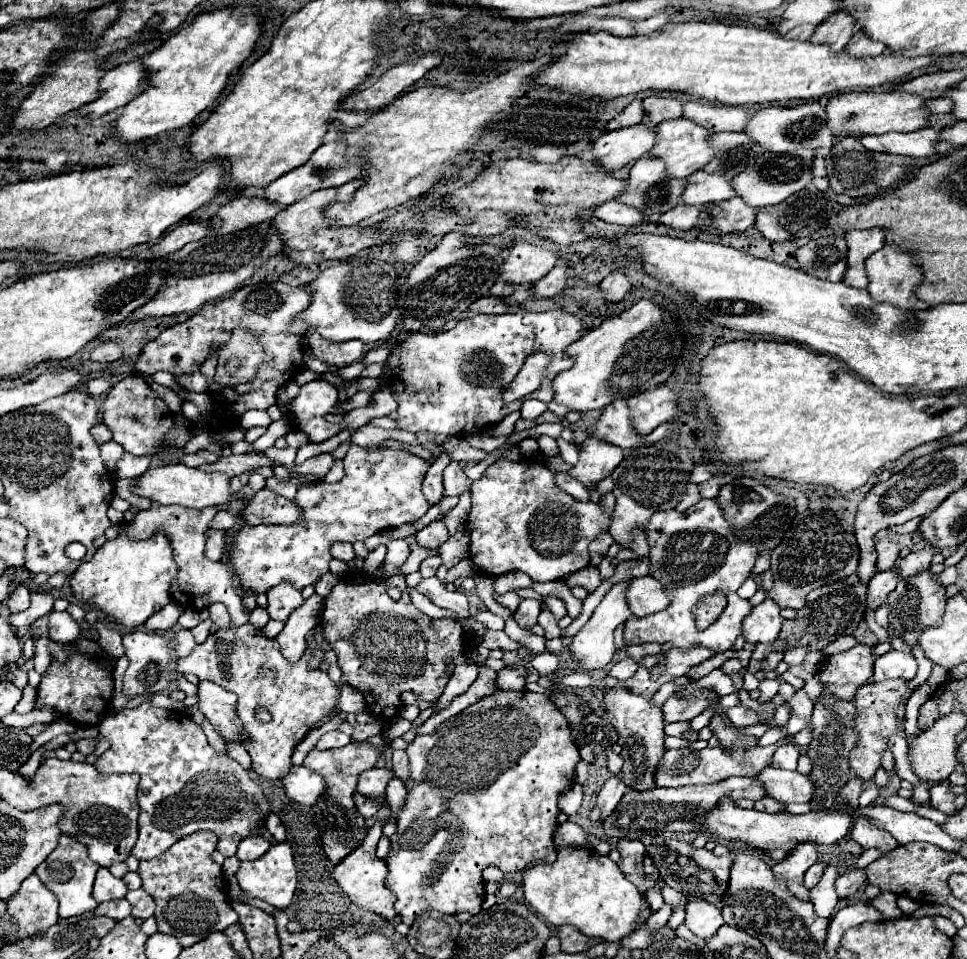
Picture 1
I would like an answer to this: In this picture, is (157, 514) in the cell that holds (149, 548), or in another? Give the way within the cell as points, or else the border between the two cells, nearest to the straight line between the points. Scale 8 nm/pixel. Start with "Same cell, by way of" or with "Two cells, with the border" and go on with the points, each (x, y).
Two cells, with the border (124, 529), (135, 540), (150, 538), (159, 530), (165, 532), (173, 547), (174, 559), (178, 566), (177, 577)

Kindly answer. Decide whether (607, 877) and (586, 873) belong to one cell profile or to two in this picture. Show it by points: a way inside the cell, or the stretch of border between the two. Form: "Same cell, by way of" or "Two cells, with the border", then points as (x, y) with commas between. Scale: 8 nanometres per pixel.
Same cell, by way of (597, 874)

